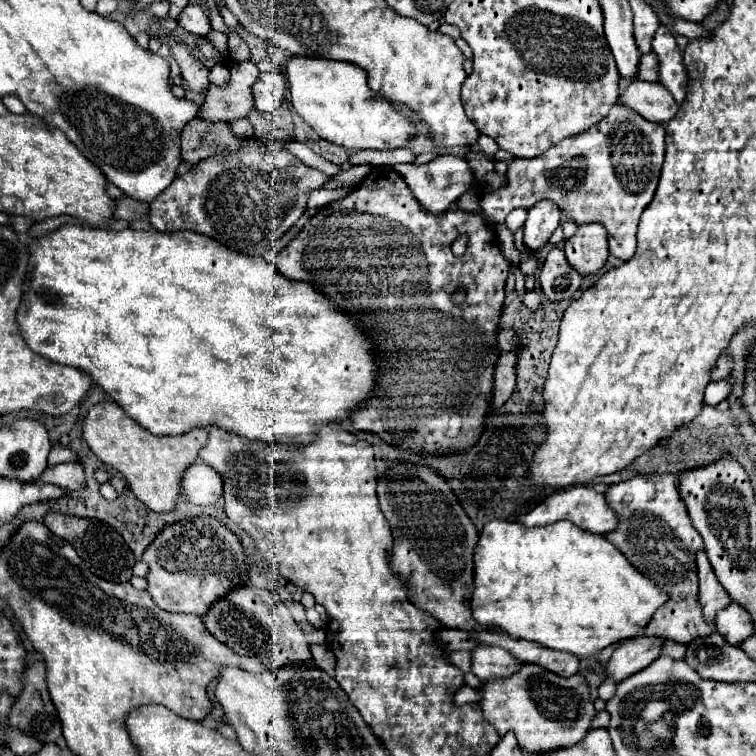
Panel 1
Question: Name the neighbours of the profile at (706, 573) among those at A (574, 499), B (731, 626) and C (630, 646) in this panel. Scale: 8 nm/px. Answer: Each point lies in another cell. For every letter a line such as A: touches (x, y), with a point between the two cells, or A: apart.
A: apart
B: touches (721, 609)
C: apart

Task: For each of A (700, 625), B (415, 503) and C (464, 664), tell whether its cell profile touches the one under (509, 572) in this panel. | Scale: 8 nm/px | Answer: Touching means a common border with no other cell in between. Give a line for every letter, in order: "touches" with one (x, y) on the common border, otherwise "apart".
A: touches (643, 575)
B: touches (472, 583)
C: apart

